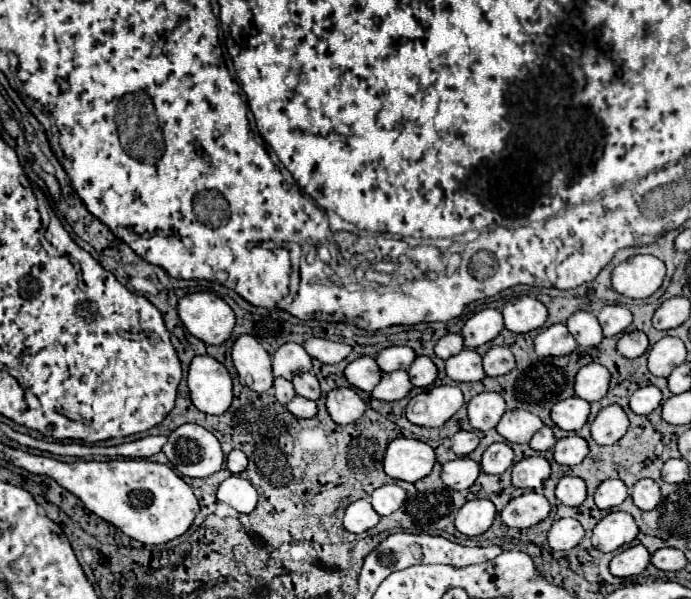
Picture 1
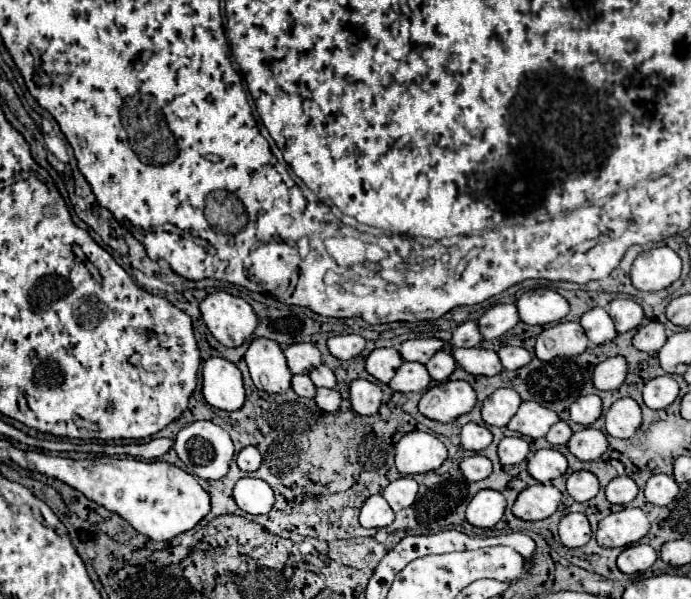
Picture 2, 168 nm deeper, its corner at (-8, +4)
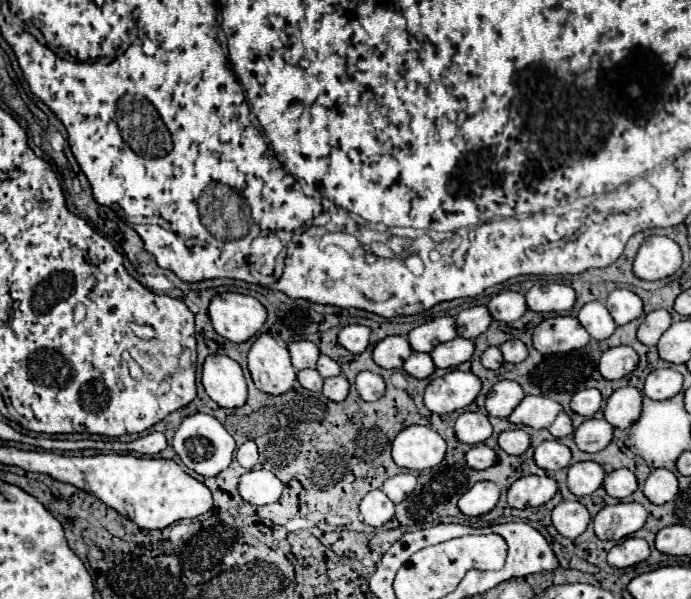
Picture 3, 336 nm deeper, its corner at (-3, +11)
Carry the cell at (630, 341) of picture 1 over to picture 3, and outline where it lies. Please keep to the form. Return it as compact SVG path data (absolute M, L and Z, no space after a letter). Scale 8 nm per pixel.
M657 309L657 311L651 311L643 323L639 325L639 331L637 331L637 337L641 343L645 345L657 345L659 337L671 327L671 315L669 311L665 309Z

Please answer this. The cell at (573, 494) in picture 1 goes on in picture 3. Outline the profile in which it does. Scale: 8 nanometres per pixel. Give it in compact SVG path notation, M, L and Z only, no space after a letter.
M581 461L569 467L569 477L567 477L567 485L569 491L577 497L581 495L591 495L593 491L597 491L603 483L605 471L599 463L595 461Z

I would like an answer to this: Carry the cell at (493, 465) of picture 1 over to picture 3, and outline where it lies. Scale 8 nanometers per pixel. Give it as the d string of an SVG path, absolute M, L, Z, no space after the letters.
M511 429L499 435L499 447L509 455L523 455L529 449L529 445L531 445L529 433L523 429Z

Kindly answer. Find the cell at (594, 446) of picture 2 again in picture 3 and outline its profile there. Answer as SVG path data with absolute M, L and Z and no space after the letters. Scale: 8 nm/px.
M589 419L575 429L575 443L581 451L597 453L613 439L613 427L605 419Z

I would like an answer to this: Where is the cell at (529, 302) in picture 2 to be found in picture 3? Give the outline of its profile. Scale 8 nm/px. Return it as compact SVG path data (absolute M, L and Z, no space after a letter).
M549 283L529 289L527 305L533 311L567 311L575 303L575 291L563 283Z

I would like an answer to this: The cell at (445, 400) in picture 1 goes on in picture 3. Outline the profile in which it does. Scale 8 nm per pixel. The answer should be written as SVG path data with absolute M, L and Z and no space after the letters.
M449 371L433 379L425 389L425 405L433 413L451 413L475 401L481 391L481 381L471 371Z

